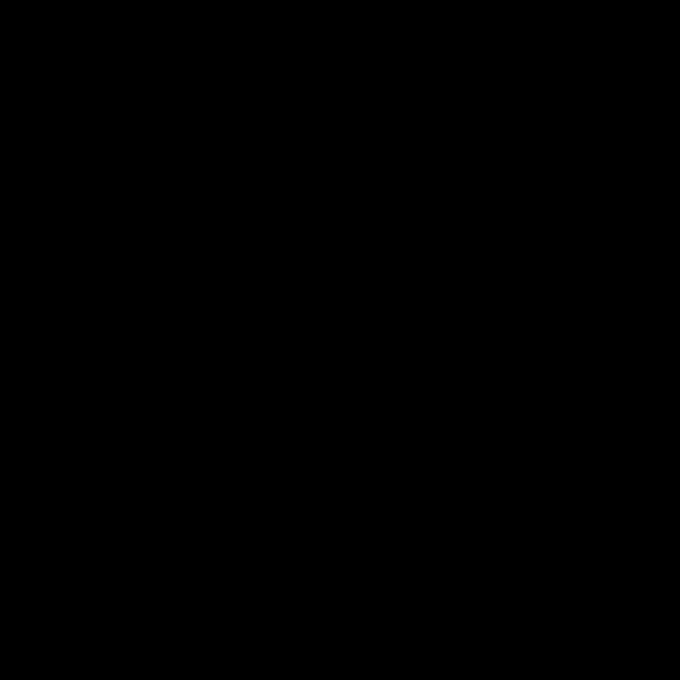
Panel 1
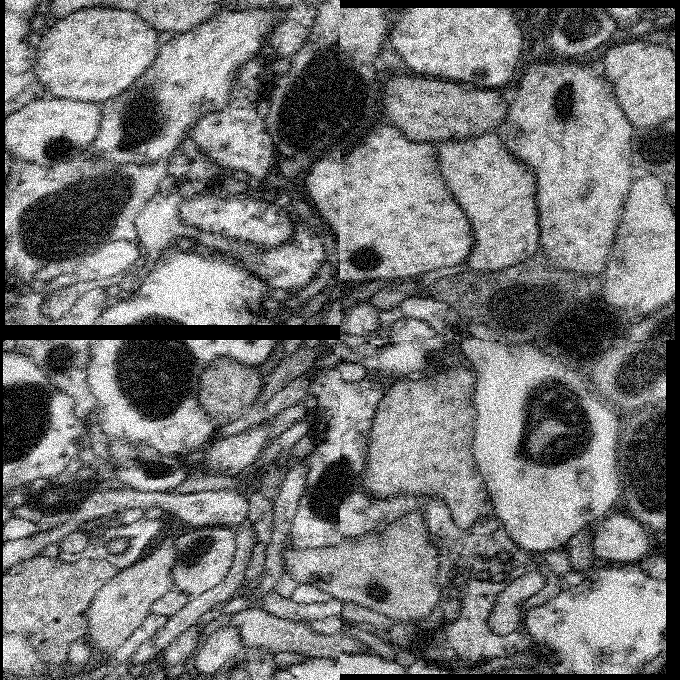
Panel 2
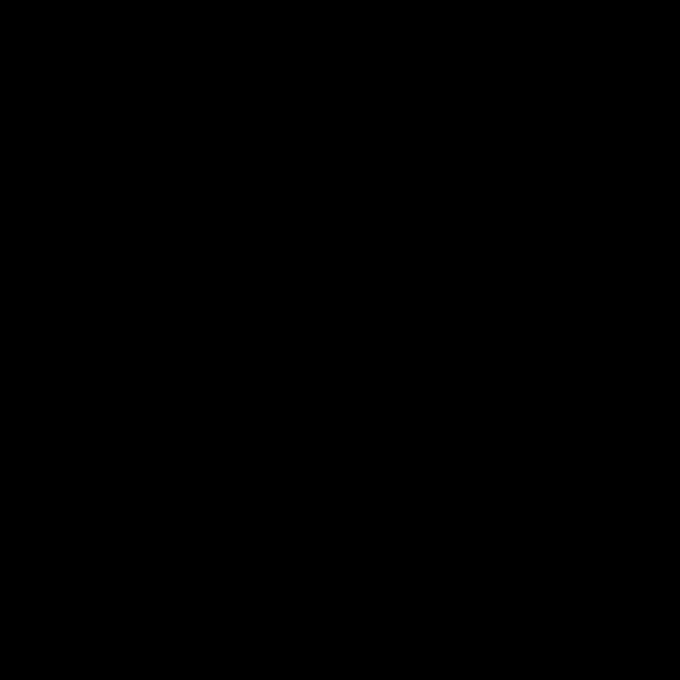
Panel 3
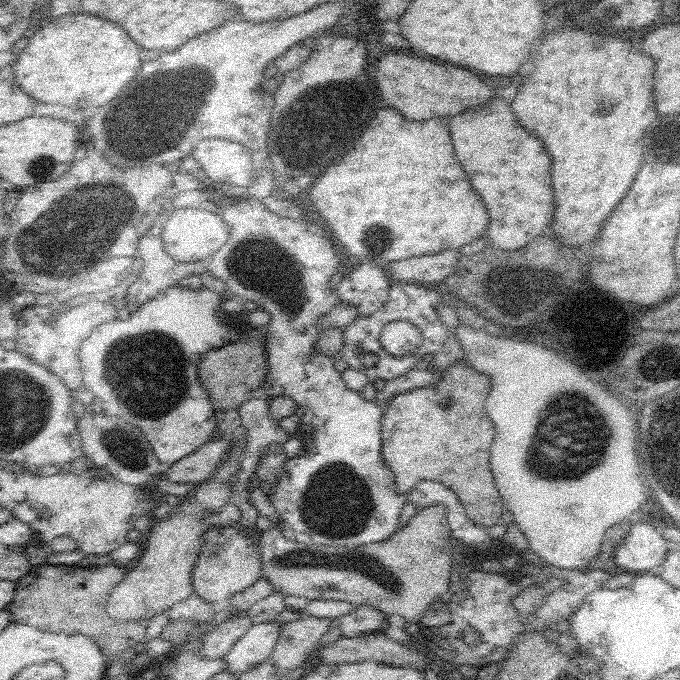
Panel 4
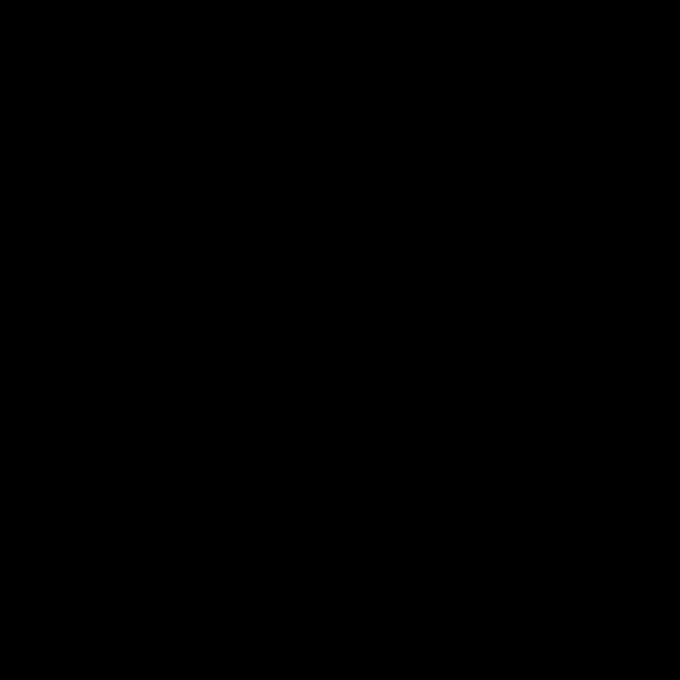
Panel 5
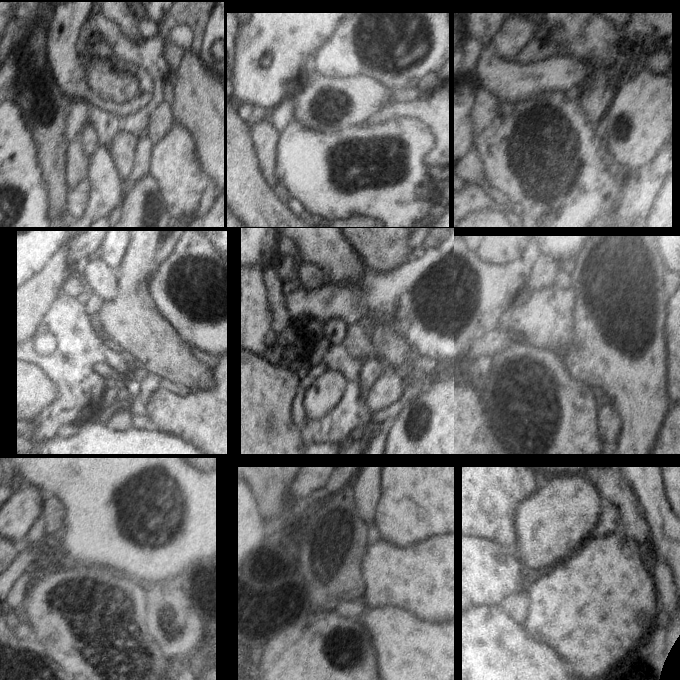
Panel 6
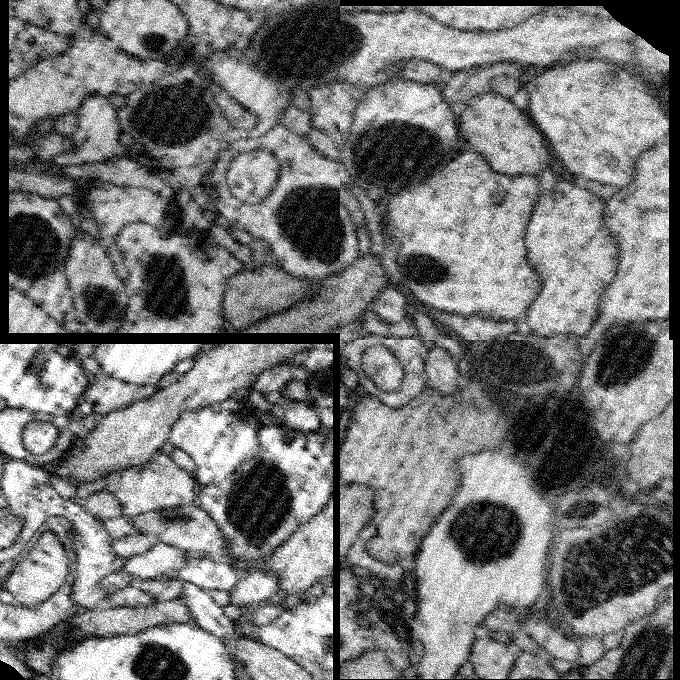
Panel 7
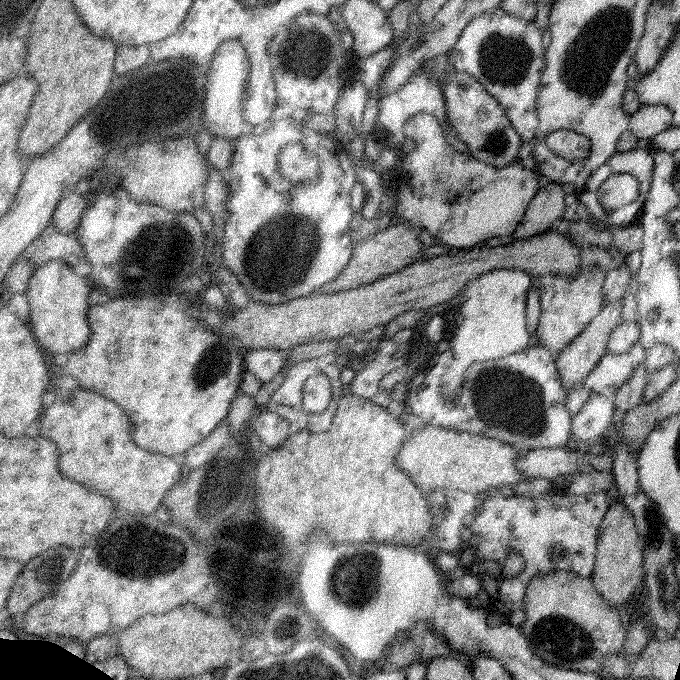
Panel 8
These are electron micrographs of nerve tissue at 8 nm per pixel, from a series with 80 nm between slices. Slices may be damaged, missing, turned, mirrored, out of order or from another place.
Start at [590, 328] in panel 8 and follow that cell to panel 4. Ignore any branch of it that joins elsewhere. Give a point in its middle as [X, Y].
[411, 570]

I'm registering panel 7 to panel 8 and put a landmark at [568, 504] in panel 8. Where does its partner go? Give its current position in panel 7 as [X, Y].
[288, 619]

